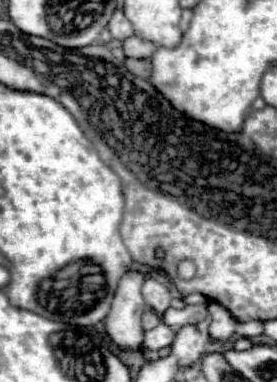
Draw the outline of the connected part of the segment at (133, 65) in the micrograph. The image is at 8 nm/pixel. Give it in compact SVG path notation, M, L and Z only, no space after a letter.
M127 58L125 66L127 66L127 70L131 70L139 78L147 78L147 80L151 78L151 62L149 60L131 60L131 58Z

